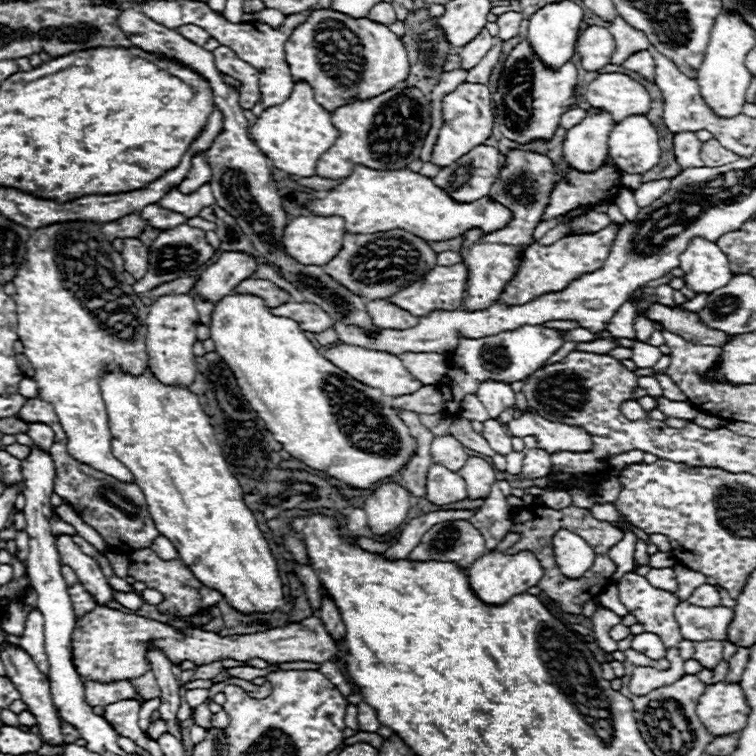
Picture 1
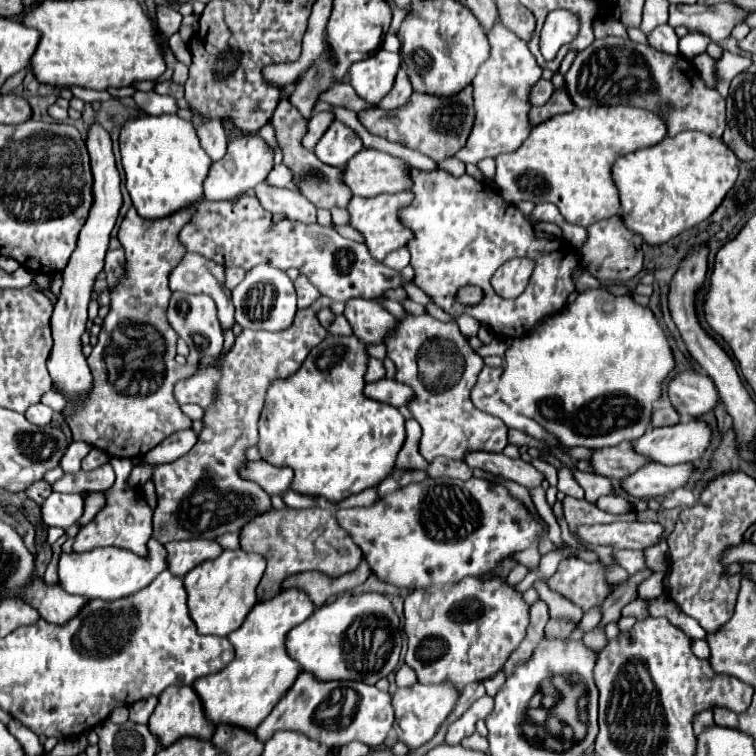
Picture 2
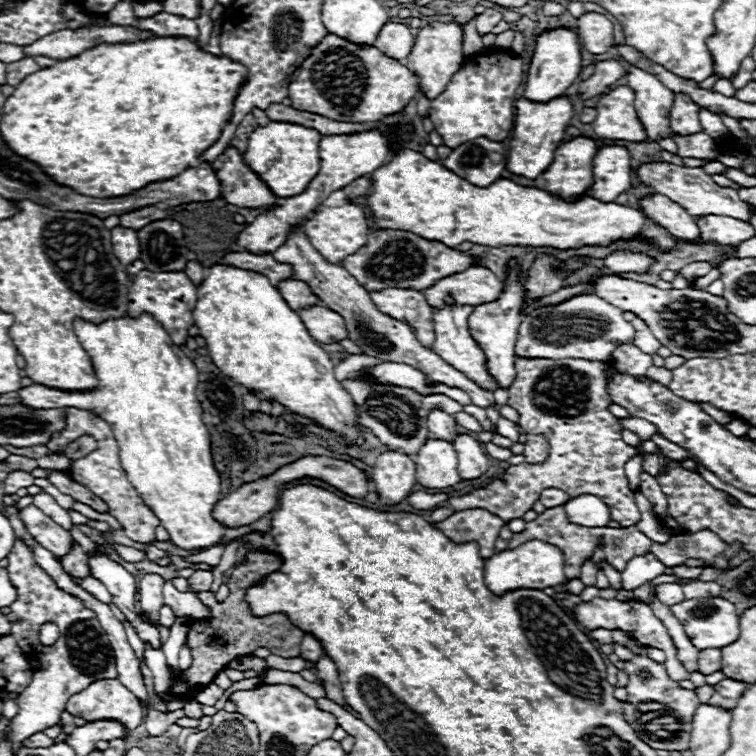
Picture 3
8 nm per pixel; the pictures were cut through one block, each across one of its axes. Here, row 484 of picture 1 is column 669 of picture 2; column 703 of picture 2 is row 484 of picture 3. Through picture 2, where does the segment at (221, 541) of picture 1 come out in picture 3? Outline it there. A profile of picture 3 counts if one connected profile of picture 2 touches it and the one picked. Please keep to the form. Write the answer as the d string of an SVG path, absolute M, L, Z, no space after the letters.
M148 314L140 318L120 318L108 320L100 326L76 320L74 322L76 336L82 348L90 354L94 372L98 376L96 392L62 392L54 388L46 388L42 384L32 384L18 390L20 402L34 410L50 410L50 408L80 408L80 410L96 410L102 420L110 424L114 430L114 438L120 446L120 462L126 470L126 476L136 486L140 498L154 510L160 526L168 530L170 540L184 550L204 550L220 544L224 538L226 526L220 524L212 516L212 508L220 500L220 484L222 478L214 468L210 434L206 424L202 422L202 406L196 398L198 370L184 356L182 348L176 346L166 330Z

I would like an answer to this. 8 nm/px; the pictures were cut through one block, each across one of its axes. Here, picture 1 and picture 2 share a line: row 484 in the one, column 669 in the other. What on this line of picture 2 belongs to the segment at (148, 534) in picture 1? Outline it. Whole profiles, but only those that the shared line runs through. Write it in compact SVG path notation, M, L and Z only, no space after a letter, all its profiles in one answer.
M624 38L594 40L592 46L578 52L566 72L566 92L576 108L590 108L594 102L600 106L628 104L646 108L666 122L666 136L674 136L682 130L700 130L708 136L722 138L726 128L724 98L718 90L706 88L690 60L680 54L672 56L658 52L650 46Z

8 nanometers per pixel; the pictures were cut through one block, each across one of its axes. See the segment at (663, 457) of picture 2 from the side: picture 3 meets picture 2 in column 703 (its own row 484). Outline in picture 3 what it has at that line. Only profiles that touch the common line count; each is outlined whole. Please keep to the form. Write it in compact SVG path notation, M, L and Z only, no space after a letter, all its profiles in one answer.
M428 438L416 462L416 480L426 488L448 488L458 484L458 458L452 442Z

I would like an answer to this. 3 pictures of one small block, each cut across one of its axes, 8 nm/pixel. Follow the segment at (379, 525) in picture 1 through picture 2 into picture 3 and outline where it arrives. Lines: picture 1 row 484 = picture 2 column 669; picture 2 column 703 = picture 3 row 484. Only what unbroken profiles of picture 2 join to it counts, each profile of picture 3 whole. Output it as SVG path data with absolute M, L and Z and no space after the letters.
M388 450L378 456L372 480L380 496L380 504L400 504L406 496L410 496L410 490L416 484L416 464L410 456Z

